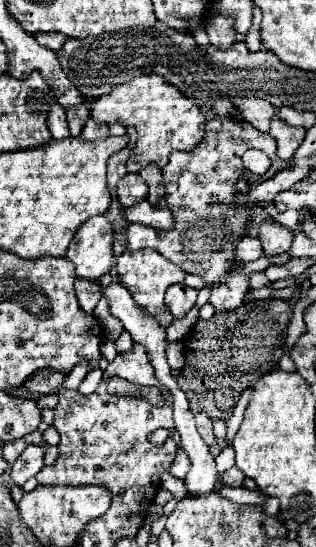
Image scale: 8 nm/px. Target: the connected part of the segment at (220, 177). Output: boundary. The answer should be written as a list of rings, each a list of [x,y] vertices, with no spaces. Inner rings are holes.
[[[212,115],[206,123],[204,141],[192,151],[174,151],[168,165],[162,167],[166,201],[174,213],[174,227],[168,231],[156,231],[144,225],[130,225],[126,231],[128,249],[134,251],[150,247],[184,271],[196,271],[196,275],[200,275],[204,283],[212,287],[210,303],[214,305],[216,313],[240,307],[246,291],[250,289],[250,277],[234,273],[242,267],[242,263],[234,257],[234,251],[238,241],[246,237],[246,227],[252,217],[250,207],[236,189],[236,183],[240,177],[244,177],[250,185],[262,181],[262,177],[250,173],[242,165],[242,155],[248,149],[260,149],[270,157],[272,167],[264,179],[272,177],[270,173],[278,173],[290,165],[290,161],[282,161],[276,155],[276,139],[270,133],[262,133],[250,123],[236,121],[234,117]]]

